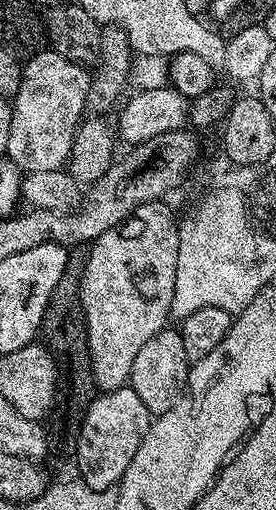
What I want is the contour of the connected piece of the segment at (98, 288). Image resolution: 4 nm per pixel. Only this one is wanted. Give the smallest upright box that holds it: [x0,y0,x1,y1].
[82,200,179,393]

